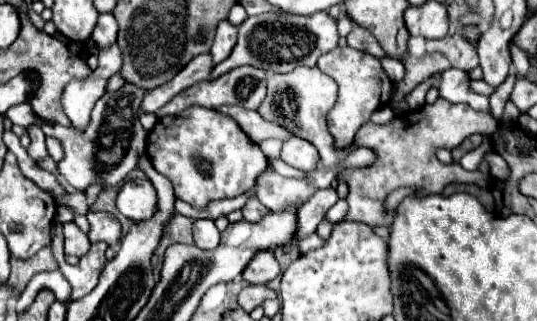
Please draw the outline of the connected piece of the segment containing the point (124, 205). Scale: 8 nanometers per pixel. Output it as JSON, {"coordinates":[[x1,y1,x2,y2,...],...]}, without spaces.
{"coordinates":[[146,178,130,180,120,188,116,206,126,218,134,222,150,220,156,214,156,206,158,206,156,188]]}

